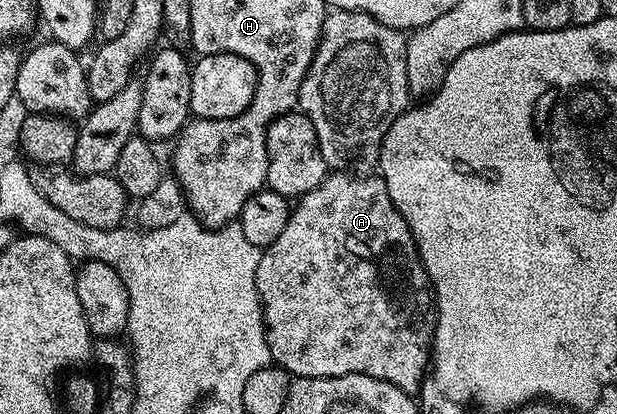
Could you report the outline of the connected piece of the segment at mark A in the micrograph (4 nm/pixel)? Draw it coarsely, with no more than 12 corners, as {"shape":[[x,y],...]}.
{"shape":[[381,176],[297,198],[254,282],[273,364],[417,394],[435,314]]}

